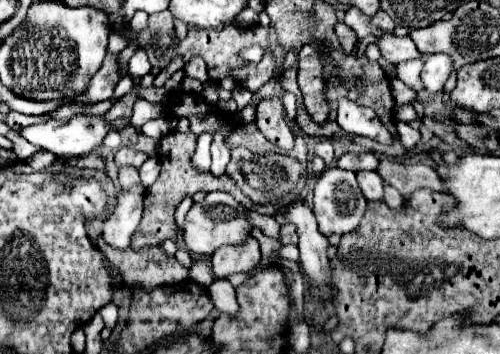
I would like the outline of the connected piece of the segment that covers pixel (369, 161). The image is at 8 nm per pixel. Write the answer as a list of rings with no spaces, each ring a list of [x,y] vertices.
[[[346,153],[336,161],[337,167],[357,172],[360,170],[376,171],[380,159],[374,153]]]

